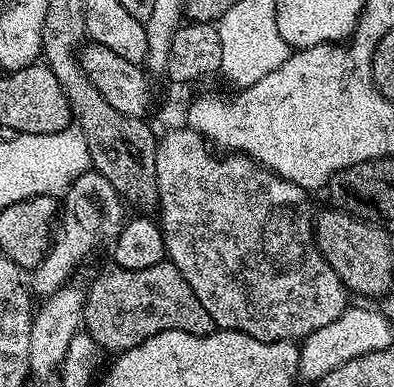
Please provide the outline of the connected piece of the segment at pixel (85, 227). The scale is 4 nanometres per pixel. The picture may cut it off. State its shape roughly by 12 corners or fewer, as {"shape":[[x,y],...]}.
{"shape":[[90,169],[65,192],[50,251],[30,278],[47,297],[111,244],[124,199]]}

